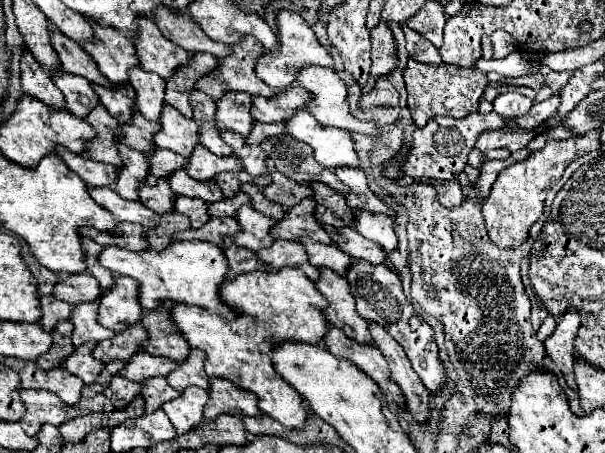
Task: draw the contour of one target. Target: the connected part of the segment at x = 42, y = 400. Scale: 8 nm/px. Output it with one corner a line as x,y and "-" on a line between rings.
20,390
20,398
26,404
26,414
20,426
28,436
36,436
44,424
60,426
76,416
90,414
88,408
66,406
56,394
44,390

